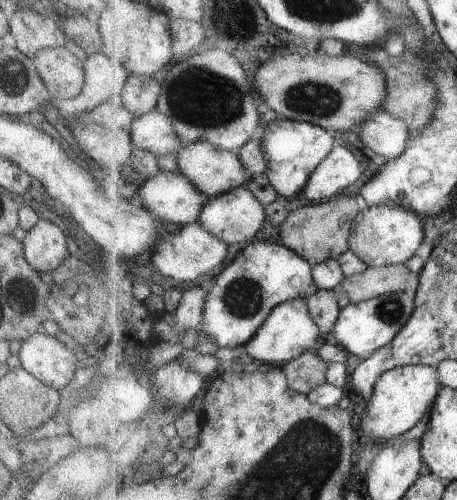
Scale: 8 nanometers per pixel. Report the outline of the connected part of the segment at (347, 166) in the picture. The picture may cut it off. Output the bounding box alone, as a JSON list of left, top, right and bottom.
[303,146,364,202]

